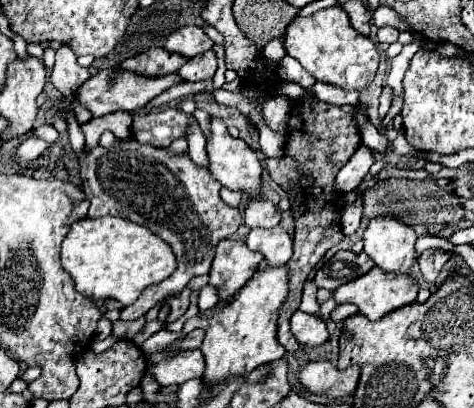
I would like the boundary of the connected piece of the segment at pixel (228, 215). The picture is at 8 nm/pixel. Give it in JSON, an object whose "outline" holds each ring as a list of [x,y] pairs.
{"outline":[[[122,142],[110,150],[96,146],[90,154],[80,156],[80,176],[84,194],[92,202],[90,218],[122,216],[146,226],[172,248],[178,262],[170,278],[148,286],[134,304],[122,310],[122,320],[144,316],[160,300],[180,292],[192,276],[208,274],[216,244],[234,234],[242,222],[240,212],[222,202],[218,180],[206,168],[196,166],[188,154],[170,154],[164,148],[150,148],[138,142]]]}

